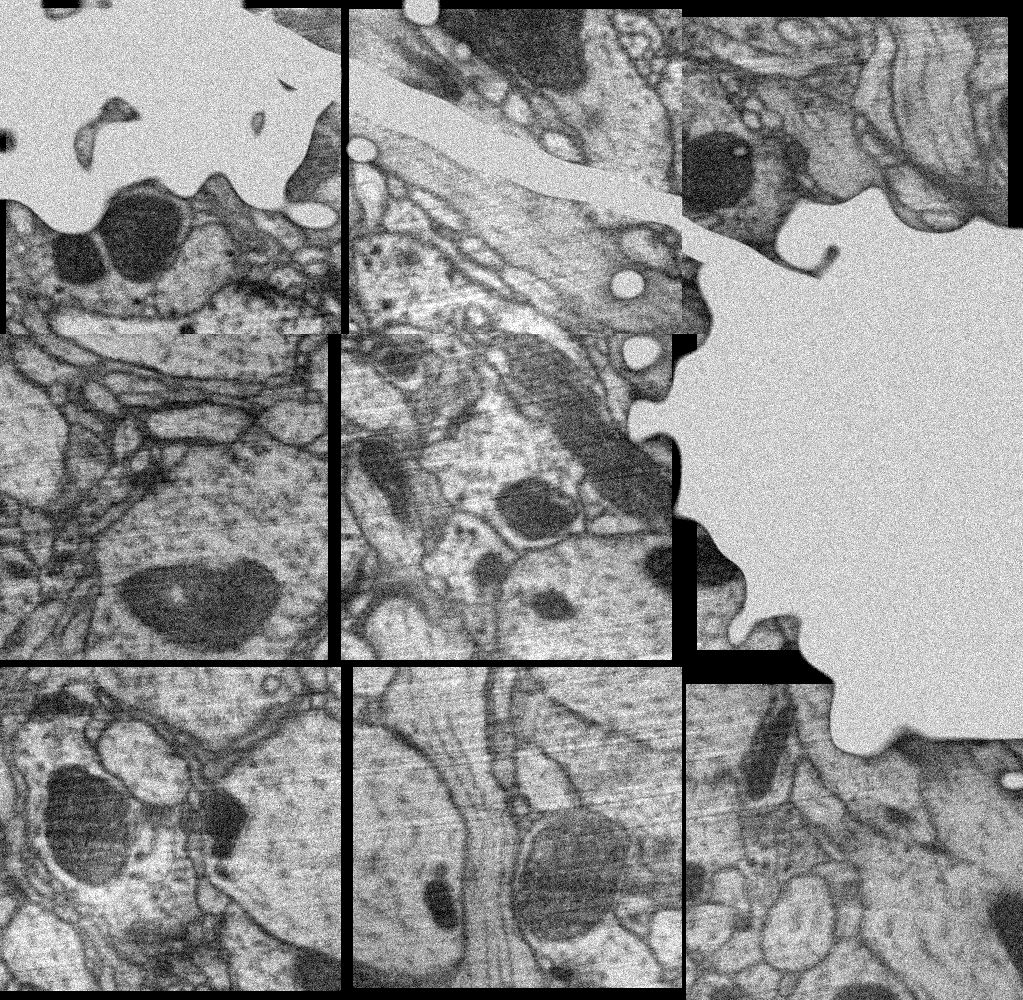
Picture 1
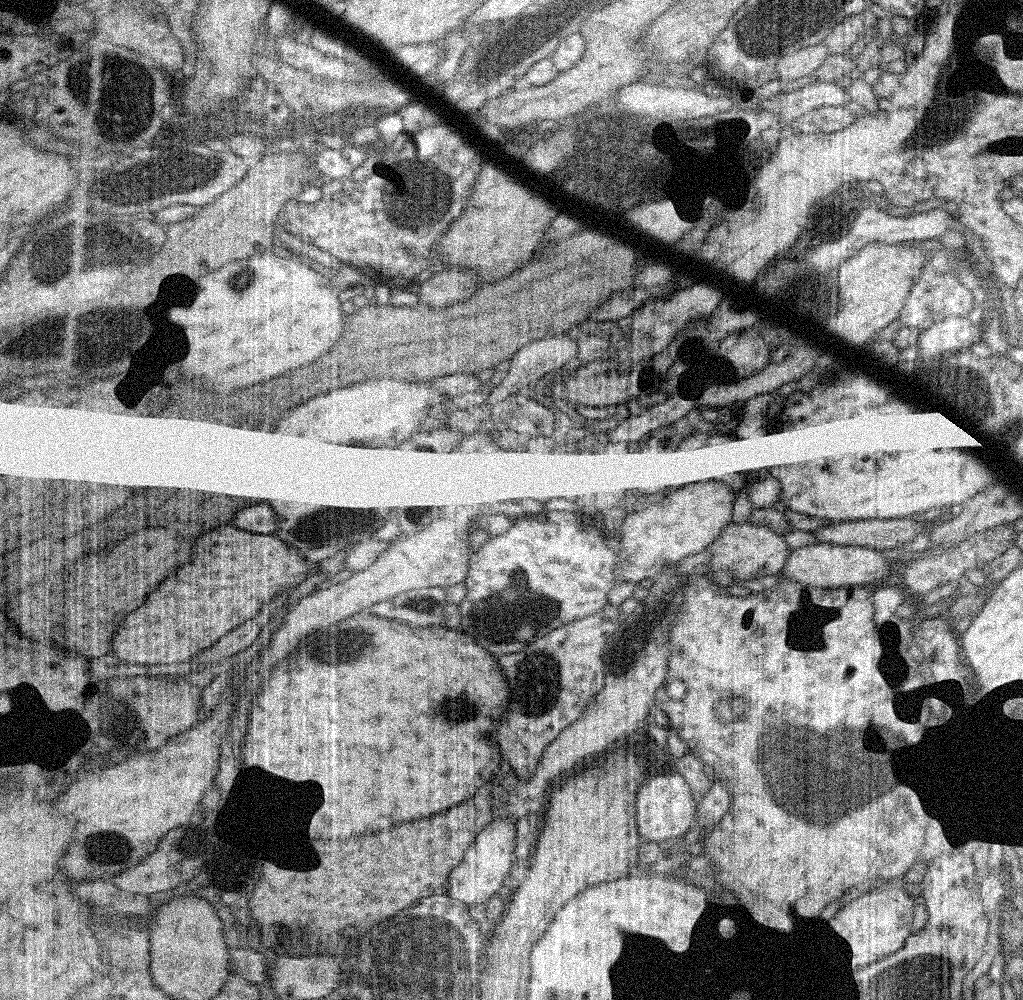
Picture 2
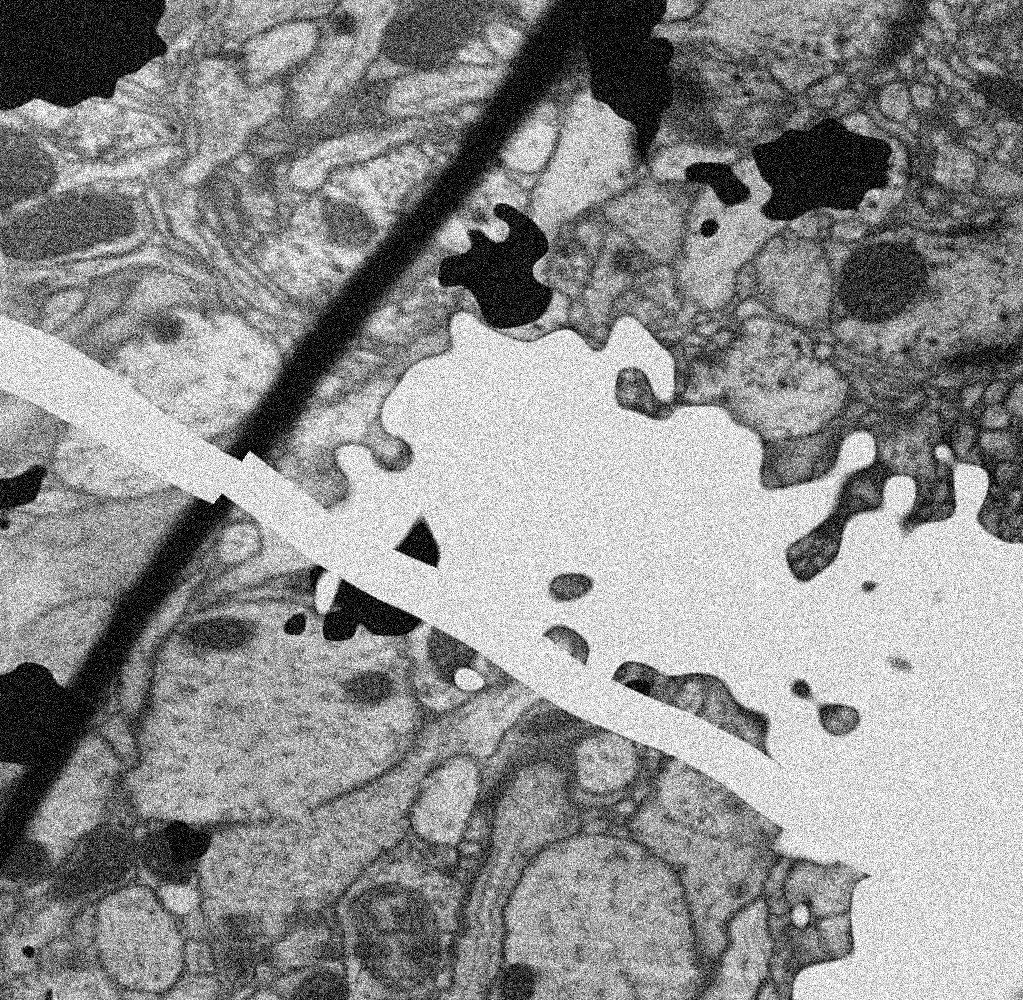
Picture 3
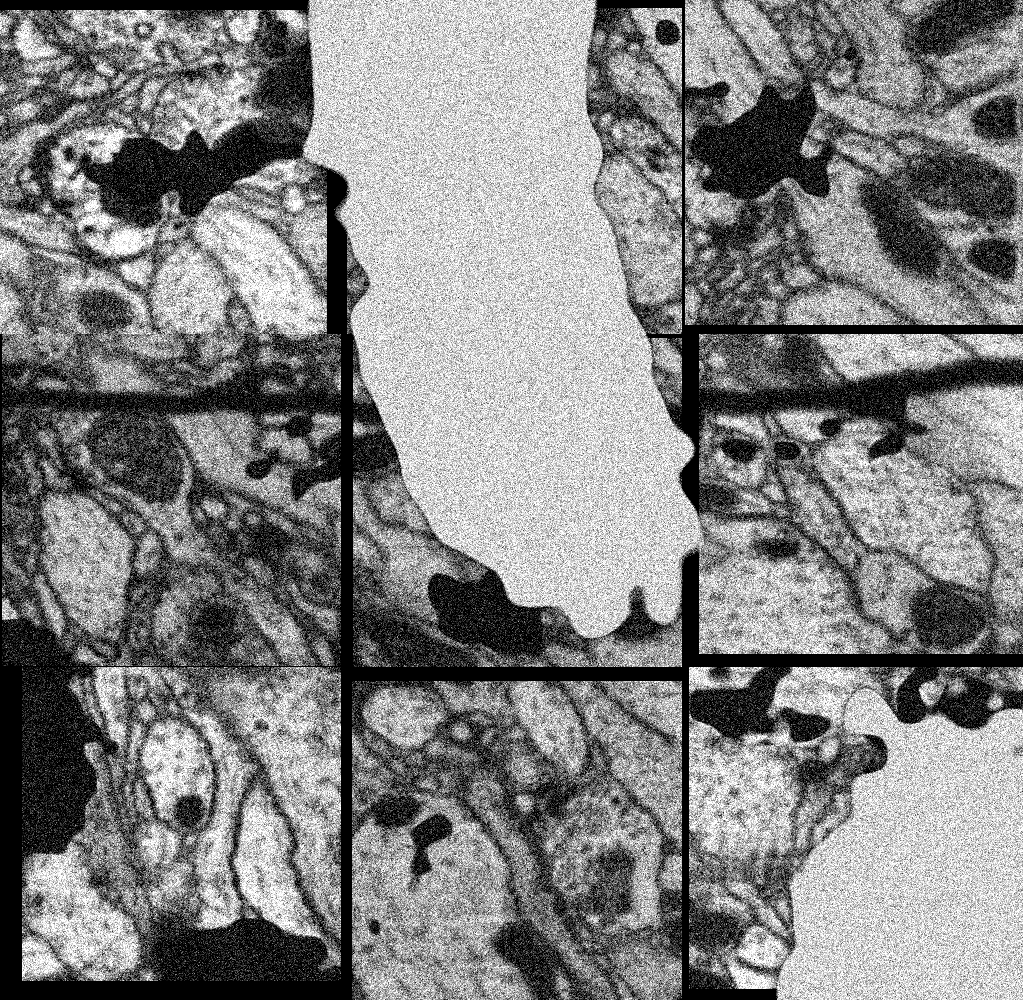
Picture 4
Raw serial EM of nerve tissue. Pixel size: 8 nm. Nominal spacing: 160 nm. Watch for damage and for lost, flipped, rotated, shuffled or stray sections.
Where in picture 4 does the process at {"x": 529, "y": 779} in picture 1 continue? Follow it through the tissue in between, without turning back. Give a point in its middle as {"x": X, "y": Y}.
{"x": 552, "y": 727}

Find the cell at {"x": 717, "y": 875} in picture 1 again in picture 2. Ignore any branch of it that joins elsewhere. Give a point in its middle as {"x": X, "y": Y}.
{"x": 251, "y": 965}

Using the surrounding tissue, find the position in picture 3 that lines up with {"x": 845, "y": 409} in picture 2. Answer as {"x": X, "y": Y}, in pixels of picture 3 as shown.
{"x": 752, "y": 358}

